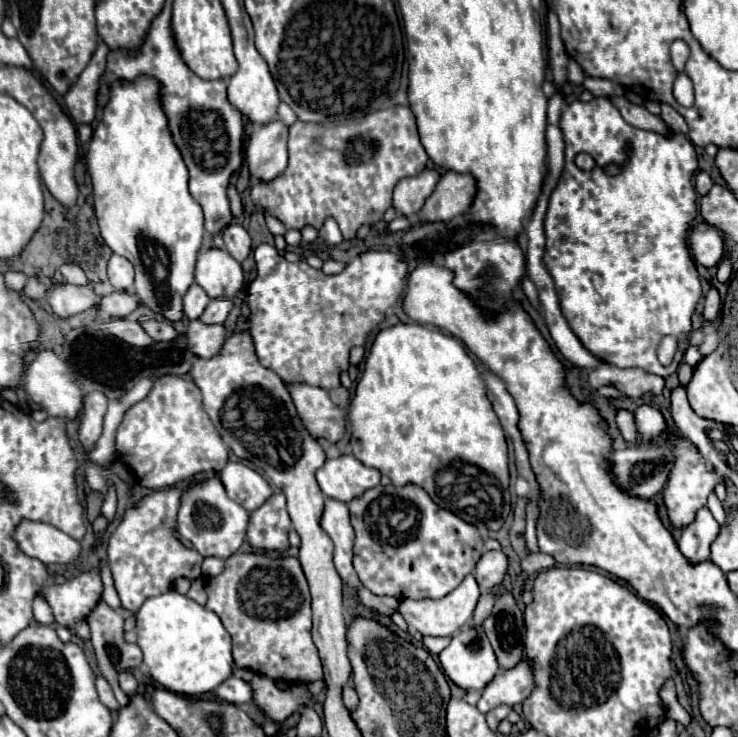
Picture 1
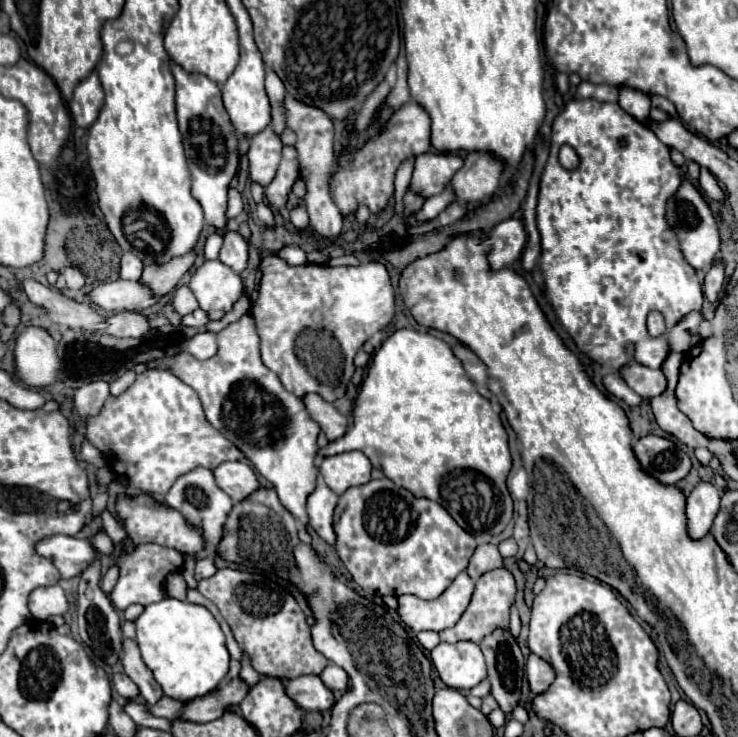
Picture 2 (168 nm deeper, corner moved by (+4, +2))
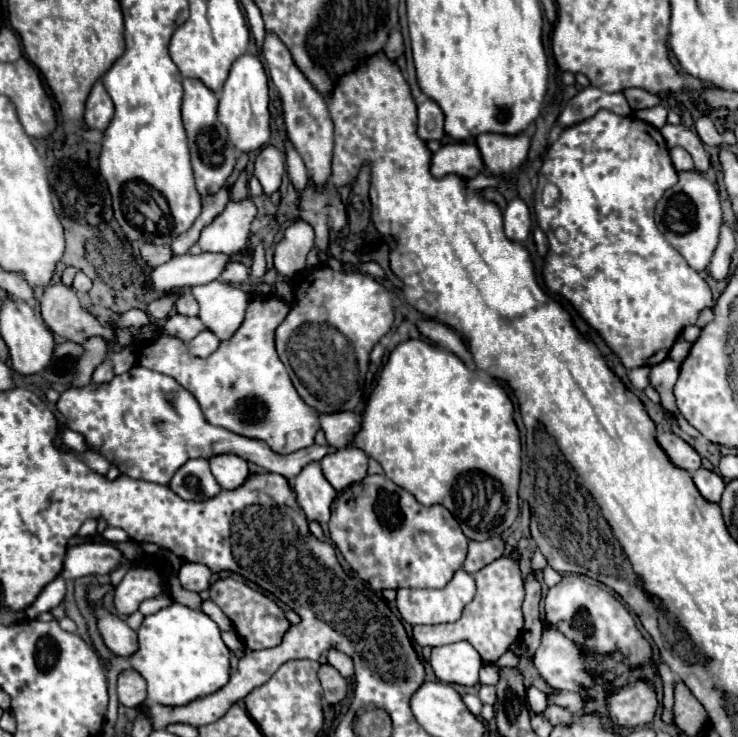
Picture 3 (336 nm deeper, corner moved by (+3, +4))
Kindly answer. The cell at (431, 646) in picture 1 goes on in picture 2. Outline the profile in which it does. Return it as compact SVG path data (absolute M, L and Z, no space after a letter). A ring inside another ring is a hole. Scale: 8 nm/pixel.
M497 568L497 570L491 570L491 572L483 574L475 584L475 592L473 592L471 604L467 606L465 614L461 616L461 620L453 628L447 628L447 630L439 632L441 640L443 642L459 642L459 640L481 642L481 638L485 634L493 632L497 626L507 628L509 626L509 606L513 604L515 590L517 590L515 580L505 568Z

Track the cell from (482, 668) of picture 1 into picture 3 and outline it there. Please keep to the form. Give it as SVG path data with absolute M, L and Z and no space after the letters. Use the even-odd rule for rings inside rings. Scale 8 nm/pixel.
M452 642L432 648L430 666L440 682L474 686L478 684L478 670L482 668L480 654L468 642Z

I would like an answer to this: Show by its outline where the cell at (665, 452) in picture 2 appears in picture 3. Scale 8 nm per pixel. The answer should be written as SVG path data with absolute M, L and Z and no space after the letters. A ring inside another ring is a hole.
M658 434L658 444L664 448L664 452L668 454L668 458L678 466L684 468L688 472L694 472L700 468L700 454L686 444L680 436L676 434Z

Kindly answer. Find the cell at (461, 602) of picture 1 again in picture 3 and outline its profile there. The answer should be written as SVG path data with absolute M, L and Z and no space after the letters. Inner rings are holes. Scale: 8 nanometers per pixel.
M458 570L454 578L440 590L432 588L400 588L396 594L396 608L400 616L408 624L440 624L440 622L456 622L464 610L464 606L474 598L476 586L472 574Z

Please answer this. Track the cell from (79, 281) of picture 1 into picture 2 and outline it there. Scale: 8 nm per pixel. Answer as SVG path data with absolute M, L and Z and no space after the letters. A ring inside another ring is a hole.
M69 266L69 268L63 268L61 274L63 274L65 280L67 280L67 288L79 290L79 288L85 286L85 276L83 276L77 268L71 268L71 266Z

